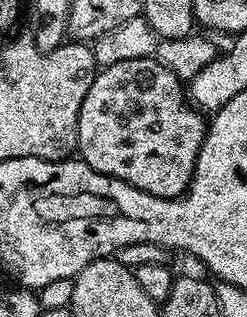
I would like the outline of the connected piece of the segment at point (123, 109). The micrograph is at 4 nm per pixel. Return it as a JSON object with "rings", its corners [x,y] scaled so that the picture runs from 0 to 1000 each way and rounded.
{"rings":[[[623,177],[522,183],[522,196],[441,202],[389,224],[377,271],[360,271],[344,322],[328,322],[312,479],[364,530],[457,568],[498,568],[623,618],[676,618],[676,593],[749,599],[773,584],[773,555],[842,401],[826,356],[773,325],[745,256],[700,233],[700,221],[672,215]]]}

